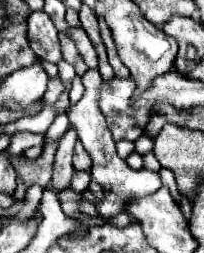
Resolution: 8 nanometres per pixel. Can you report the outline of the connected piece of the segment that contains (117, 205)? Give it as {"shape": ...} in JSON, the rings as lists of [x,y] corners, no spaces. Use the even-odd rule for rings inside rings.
{"shape":[[[88,70],[82,76],[82,84],[86,88],[84,96],[66,110],[66,116],[68,116],[70,124],[74,124],[80,142],[84,144],[86,152],[92,158],[92,182],[98,182],[102,186],[102,196],[96,196],[90,188],[84,190],[80,196],[84,200],[92,202],[100,216],[108,218],[108,216],[114,216],[114,214],[122,212],[122,202],[126,202],[126,198],[140,198],[142,194],[152,194],[154,190],[158,190],[158,186],[162,186],[162,182],[160,182],[160,176],[156,172],[150,172],[146,168],[132,170],[122,158],[118,158],[112,134],[110,134],[110,130],[106,126],[106,120],[104,120],[104,116],[100,112],[100,106],[98,106],[100,86],[102,86],[102,78],[100,78],[98,70]]]}

